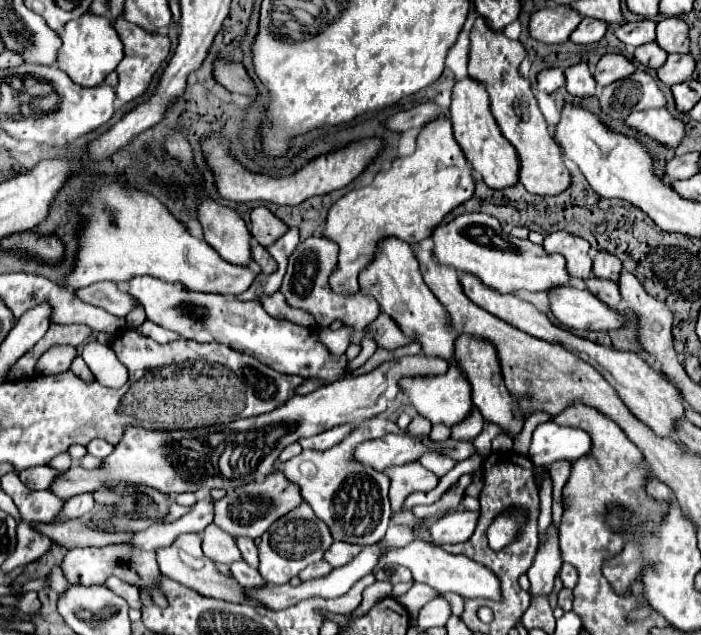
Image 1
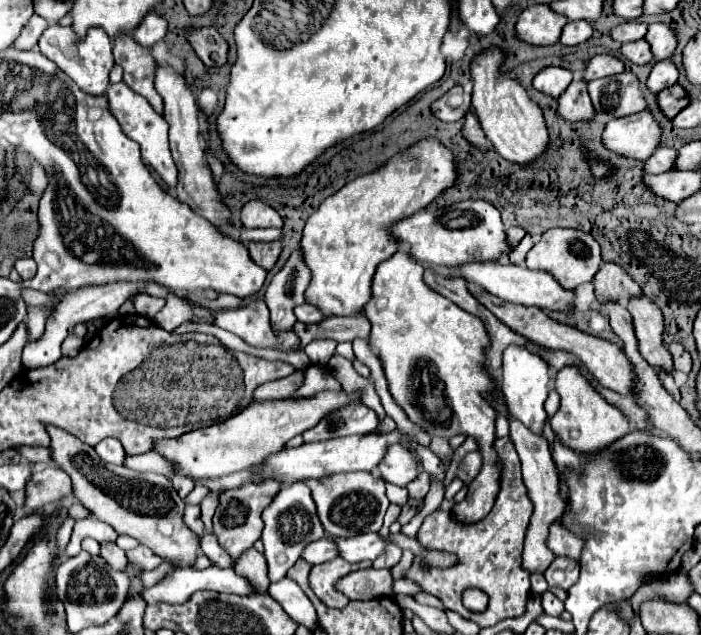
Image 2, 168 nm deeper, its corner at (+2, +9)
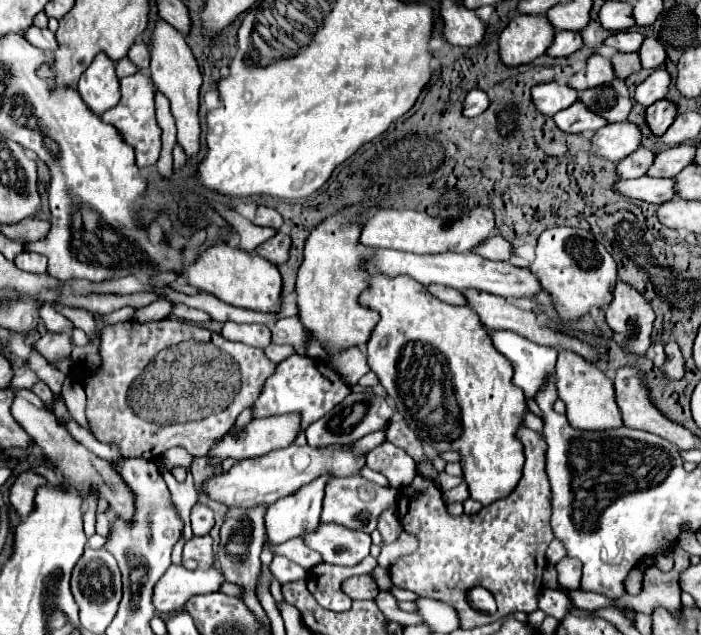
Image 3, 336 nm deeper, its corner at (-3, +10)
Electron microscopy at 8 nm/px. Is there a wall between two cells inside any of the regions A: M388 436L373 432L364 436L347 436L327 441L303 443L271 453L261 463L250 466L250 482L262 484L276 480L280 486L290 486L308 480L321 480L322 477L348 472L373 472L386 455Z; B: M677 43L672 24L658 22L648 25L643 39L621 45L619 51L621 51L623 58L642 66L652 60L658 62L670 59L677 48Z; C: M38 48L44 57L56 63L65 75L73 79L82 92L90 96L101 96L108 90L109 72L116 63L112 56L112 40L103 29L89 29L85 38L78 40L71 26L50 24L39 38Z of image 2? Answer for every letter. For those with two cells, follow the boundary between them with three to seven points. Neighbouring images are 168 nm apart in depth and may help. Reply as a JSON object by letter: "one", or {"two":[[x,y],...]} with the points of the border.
{"A":"one","B":{"two":[[644,37],[649,48],[653,59]]},"C":"one"}

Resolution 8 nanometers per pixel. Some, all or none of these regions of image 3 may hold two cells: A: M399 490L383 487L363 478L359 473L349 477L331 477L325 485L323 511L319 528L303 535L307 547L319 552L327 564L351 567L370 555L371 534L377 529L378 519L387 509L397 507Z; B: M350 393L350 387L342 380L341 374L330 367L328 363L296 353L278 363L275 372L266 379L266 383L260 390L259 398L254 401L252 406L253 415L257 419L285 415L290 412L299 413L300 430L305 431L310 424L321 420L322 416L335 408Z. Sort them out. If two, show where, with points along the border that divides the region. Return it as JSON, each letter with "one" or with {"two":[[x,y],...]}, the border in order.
{"A":{"two":[[321,523],[340,523],[346,527],[364,531],[369,535]]},"B":"one"}

